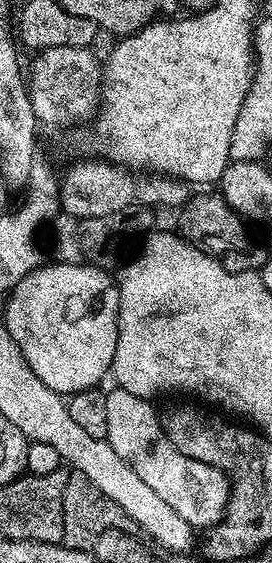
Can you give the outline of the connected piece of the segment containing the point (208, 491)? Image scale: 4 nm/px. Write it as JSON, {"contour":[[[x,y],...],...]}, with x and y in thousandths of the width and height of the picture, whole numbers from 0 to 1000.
{"contour":[[[430,687],[408,691],[412,694],[401,693],[390,698],[397,716],[390,783],[423,798],[426,806],[511,844],[544,865],[559,865],[559,872],[574,872],[574,879],[588,879],[588,885],[603,886],[607,893],[618,893],[618,899],[632,901],[665,922],[743,943],[805,931],[831,909],[831,895],[846,890],[846,856],[831,842],[790,826],[757,826],[743,819],[662,808],[662,801],[647,801],[647,794],[632,794],[632,787],[610,776],[585,735],[566,735],[566,726],[551,721],[563,718],[540,707],[504,705]]]}

